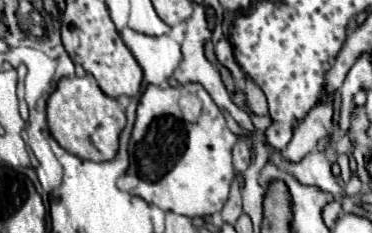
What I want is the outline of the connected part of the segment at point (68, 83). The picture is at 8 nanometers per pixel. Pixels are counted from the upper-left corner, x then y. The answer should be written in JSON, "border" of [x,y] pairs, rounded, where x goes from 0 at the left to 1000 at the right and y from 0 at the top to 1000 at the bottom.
{"border":[[[234,318],[223,335],[164,335],[153,386],[126,438],[126,524],[137,584],[202,670],[250,695],[304,687],[320,635],[320,575],[336,549],[336,481],[320,464],[309,421],[272,395],[261,343]]]}

